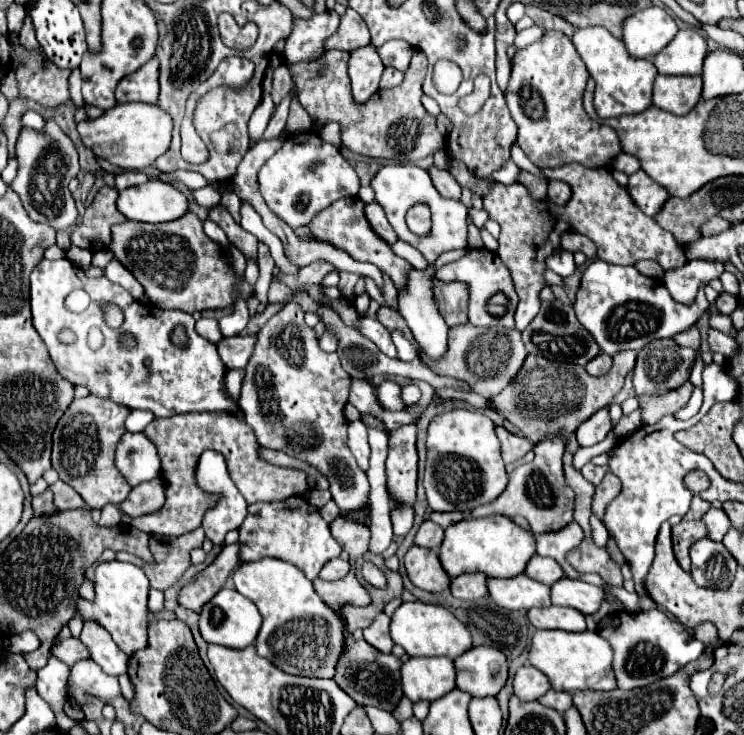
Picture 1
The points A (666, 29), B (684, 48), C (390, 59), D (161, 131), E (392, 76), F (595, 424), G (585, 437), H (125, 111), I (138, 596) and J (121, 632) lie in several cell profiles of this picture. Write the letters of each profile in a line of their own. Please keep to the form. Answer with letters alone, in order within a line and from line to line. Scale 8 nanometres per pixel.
A
B
C
D H
E
F G
I J

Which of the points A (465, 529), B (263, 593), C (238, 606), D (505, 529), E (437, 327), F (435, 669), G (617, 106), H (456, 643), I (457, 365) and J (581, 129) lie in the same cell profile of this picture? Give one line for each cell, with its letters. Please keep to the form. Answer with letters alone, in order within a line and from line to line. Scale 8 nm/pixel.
A D
B
C
E
F
G
H
I
J

